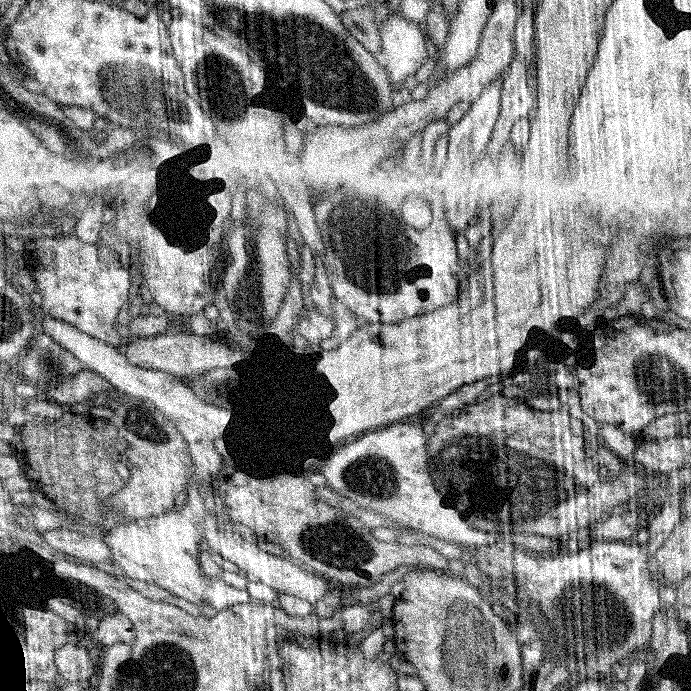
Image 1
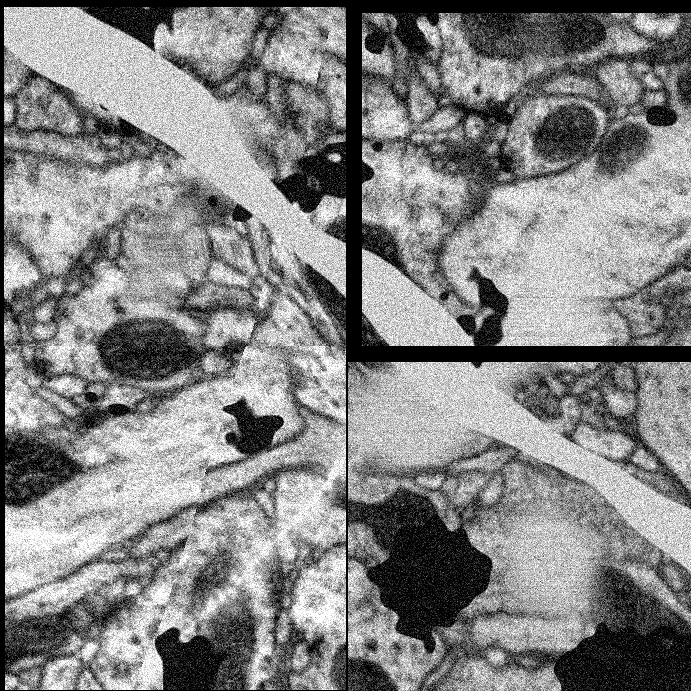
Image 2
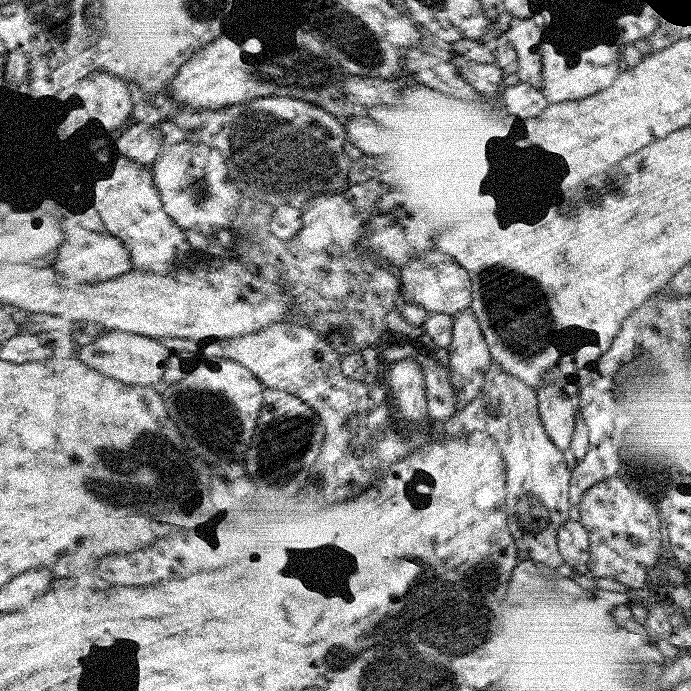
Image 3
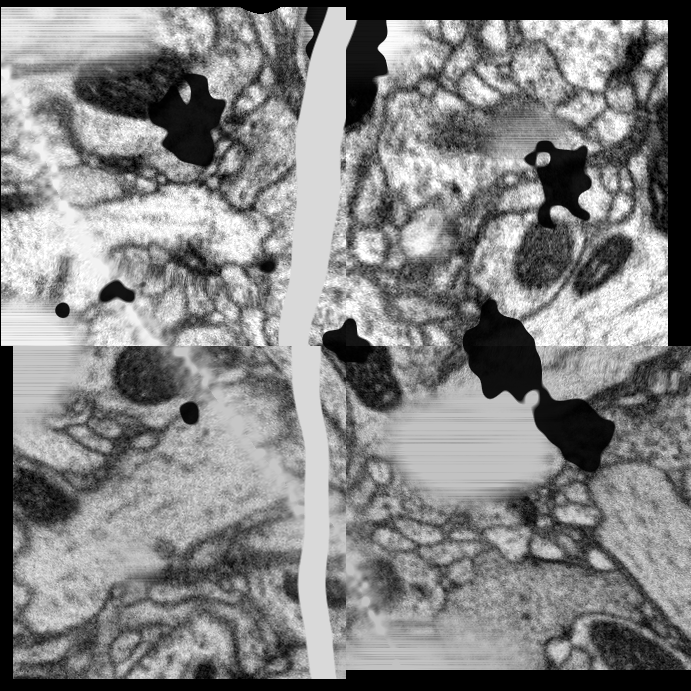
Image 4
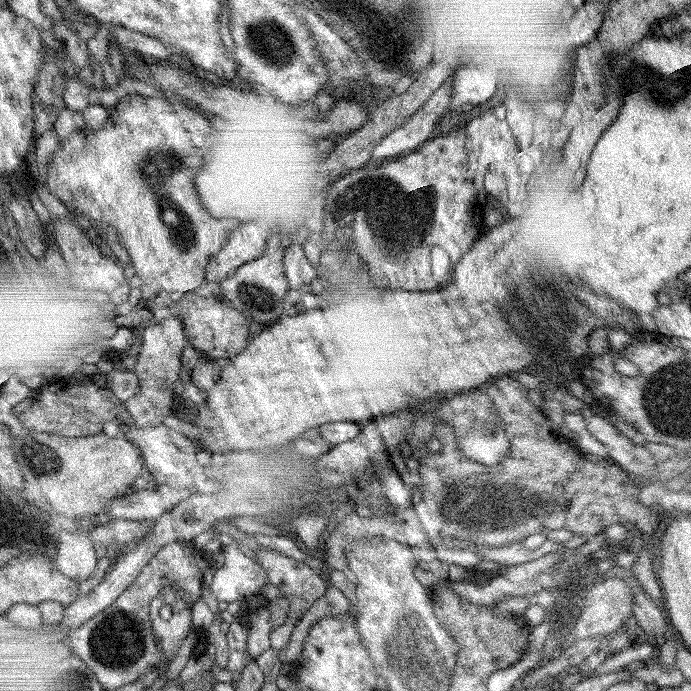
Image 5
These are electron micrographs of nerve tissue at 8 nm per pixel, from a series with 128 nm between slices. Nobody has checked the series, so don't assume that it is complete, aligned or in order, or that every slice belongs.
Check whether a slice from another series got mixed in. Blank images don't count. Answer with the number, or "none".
3

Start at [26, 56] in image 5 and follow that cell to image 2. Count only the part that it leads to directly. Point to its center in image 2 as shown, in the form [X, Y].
[40, 106]

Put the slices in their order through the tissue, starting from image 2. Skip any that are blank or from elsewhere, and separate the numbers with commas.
2, 4, 5, 1

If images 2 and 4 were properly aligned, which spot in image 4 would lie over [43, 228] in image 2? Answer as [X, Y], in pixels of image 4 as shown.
[73, 262]

